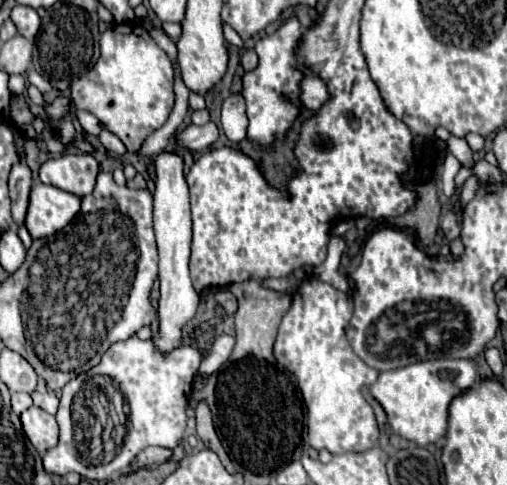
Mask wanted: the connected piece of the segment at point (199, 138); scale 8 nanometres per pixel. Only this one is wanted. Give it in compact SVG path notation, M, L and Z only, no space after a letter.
M213 122L209 124L203 124L203 126L195 126L195 124L189 124L183 132L175 134L175 146L177 148L187 148L191 152L201 152L205 148L209 148L219 136L219 130Z

